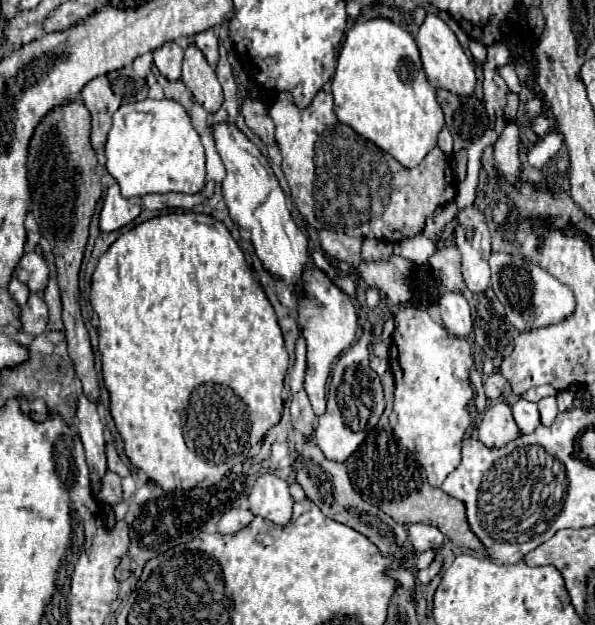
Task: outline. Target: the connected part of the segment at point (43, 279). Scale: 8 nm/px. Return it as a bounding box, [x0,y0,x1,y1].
[16,252,50,292]

